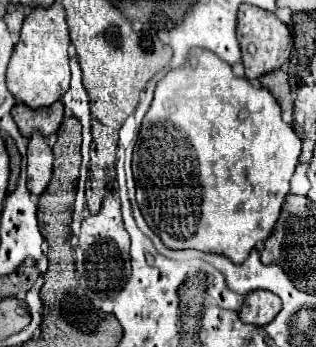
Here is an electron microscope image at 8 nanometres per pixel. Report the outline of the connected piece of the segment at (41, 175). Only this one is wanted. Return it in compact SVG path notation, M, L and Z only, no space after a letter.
M34 134L28 142L28 190L36 196L40 196L46 190L46 170L48 170L48 182L52 178L52 150L46 144L46 138L40 134Z

